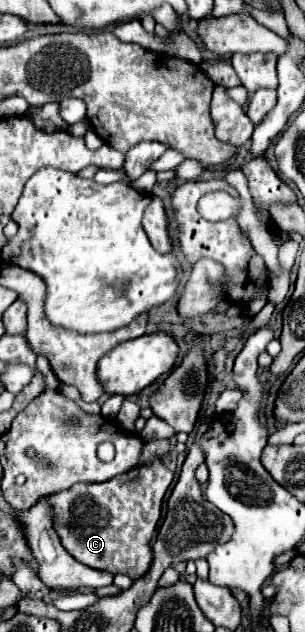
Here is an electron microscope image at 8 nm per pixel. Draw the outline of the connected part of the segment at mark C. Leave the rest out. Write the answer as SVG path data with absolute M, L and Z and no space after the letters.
M156 461L152 465L138 465L118 477L112 477L104 483L78 483L62 493L54 493L50 503L54 505L54 529L58 531L64 549L78 559L80 563L108 571L112 575L124 573L130 579L142 577L150 569L152 561L152 547L150 541L156 533L156 525L162 513L162 499L172 483L174 475L164 467L164 463Z

